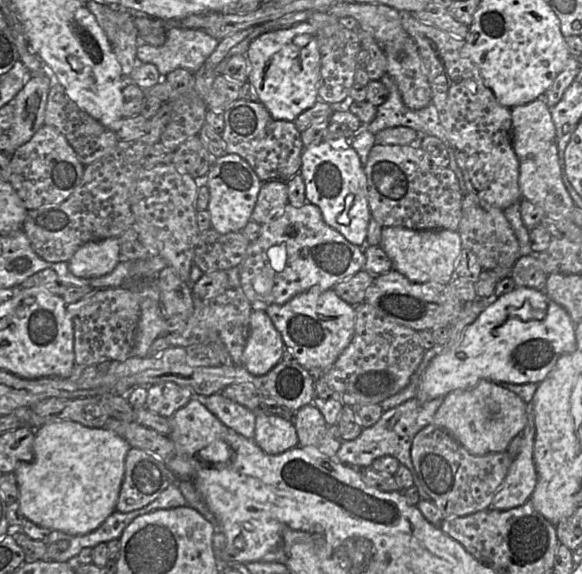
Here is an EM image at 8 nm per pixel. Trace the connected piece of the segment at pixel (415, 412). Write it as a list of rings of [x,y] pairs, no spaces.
[[[414,397],[390,410],[384,411],[378,422],[372,427],[363,428],[356,439],[342,441],[335,457],[346,465],[355,468],[367,468],[371,467],[374,460],[379,457],[392,456],[411,471],[414,479],[413,485],[417,488],[420,499],[431,501],[413,467],[411,445],[416,434],[427,425],[433,423],[434,415],[441,406],[443,399],[444,397],[438,397],[428,401],[421,401]]]

